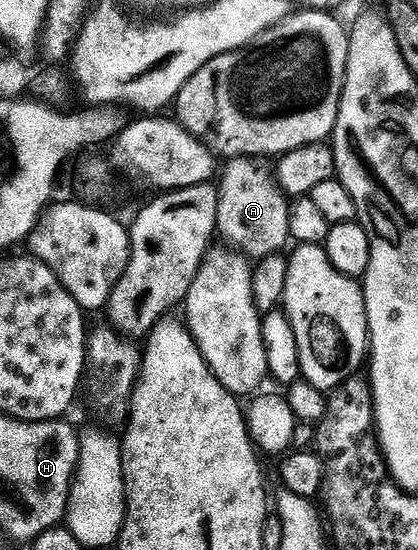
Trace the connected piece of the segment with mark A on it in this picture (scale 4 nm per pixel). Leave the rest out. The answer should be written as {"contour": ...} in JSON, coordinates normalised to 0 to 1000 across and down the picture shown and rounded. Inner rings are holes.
{"contour":[[[608,285],[603,287],[555,287],[550,293],[541,296],[543,304],[531,304],[529,322],[519,331],[519,344],[524,347],[524,376],[519,378],[519,418],[526,427],[536,425],[541,438],[550,442],[560,453],[569,455],[572,460],[591,464],[593,471],[617,473],[624,469],[639,469],[646,462],[660,462],[667,456],[675,456],[679,451],[677,445],[684,440],[691,440],[696,433],[696,376],[699,369],[691,365],[689,355],[677,351],[677,340],[667,336],[667,325],[663,322],[660,311],[656,307],[648,309],[639,302],[627,302],[627,293],[612,291]]]}

